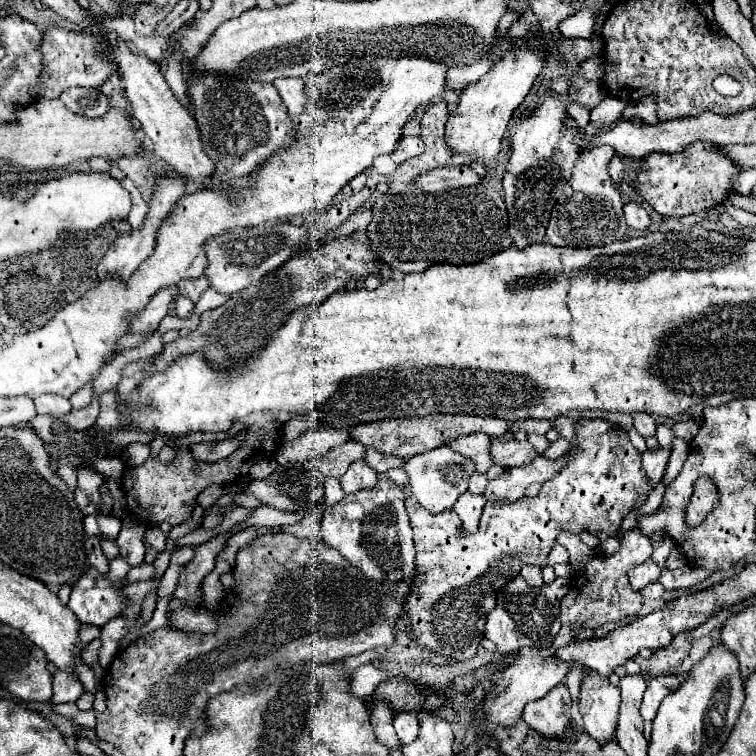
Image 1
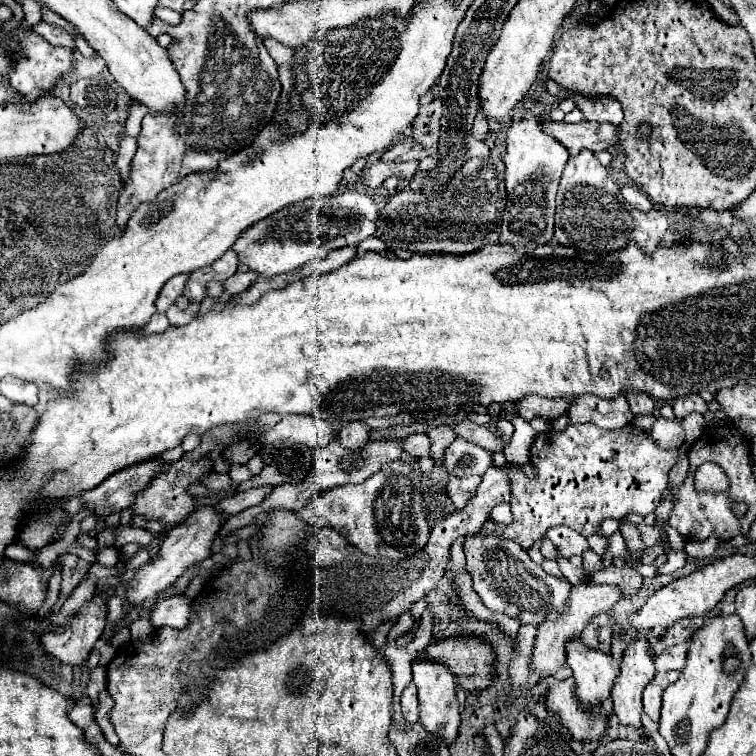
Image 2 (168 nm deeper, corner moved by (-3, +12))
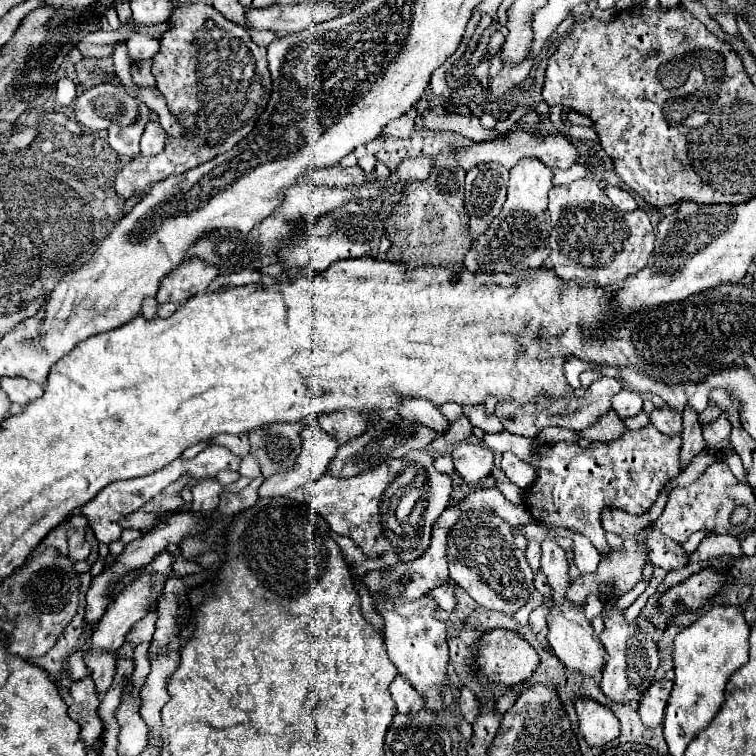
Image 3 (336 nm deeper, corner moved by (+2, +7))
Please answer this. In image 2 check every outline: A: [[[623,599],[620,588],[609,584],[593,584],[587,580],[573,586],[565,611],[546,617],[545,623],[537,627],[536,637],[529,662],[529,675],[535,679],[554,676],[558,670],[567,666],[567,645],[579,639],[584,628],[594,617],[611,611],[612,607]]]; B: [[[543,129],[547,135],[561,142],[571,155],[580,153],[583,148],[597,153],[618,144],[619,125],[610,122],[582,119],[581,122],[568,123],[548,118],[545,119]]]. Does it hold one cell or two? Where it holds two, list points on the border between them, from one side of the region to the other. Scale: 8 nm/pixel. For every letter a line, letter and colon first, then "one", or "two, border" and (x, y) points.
A: one
B: one

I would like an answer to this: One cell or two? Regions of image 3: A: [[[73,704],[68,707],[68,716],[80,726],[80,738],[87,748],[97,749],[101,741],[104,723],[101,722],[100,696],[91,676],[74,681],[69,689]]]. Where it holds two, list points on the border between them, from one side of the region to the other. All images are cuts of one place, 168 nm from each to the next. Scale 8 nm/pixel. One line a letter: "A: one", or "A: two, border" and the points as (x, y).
A: one

